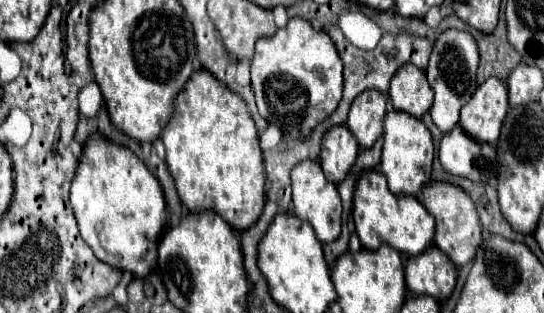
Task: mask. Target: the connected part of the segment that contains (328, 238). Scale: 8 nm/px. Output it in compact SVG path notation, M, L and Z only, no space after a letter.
M303 160L291 170L291 186L293 186L293 214L305 222L309 222L321 242L333 242L341 234L341 198L337 194L337 186L331 184L321 170L317 160Z

